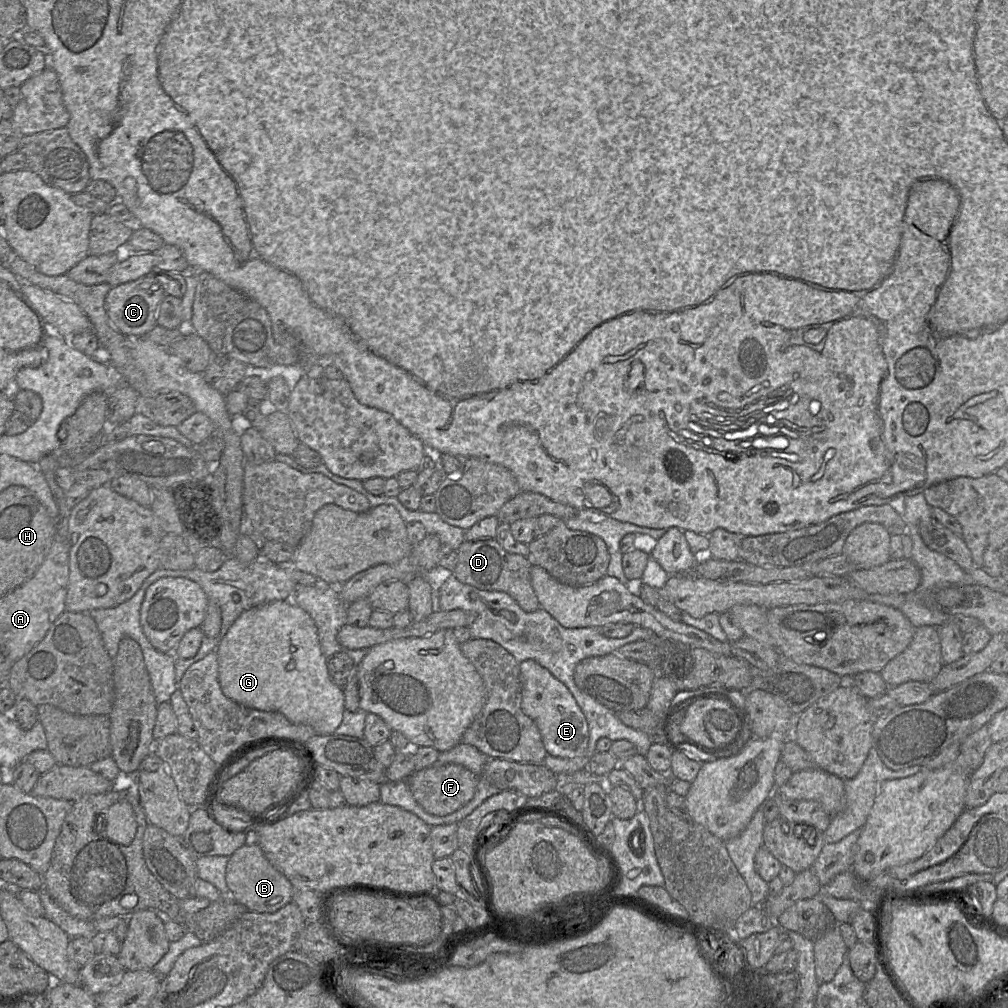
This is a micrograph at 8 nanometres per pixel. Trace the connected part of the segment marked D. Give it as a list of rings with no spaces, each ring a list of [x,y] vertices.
[[[495,538],[465,540],[457,549],[457,553],[458,561],[453,574],[460,582],[480,590],[505,592],[526,612],[533,612],[540,608],[531,584],[532,564],[527,557],[507,552]]]

